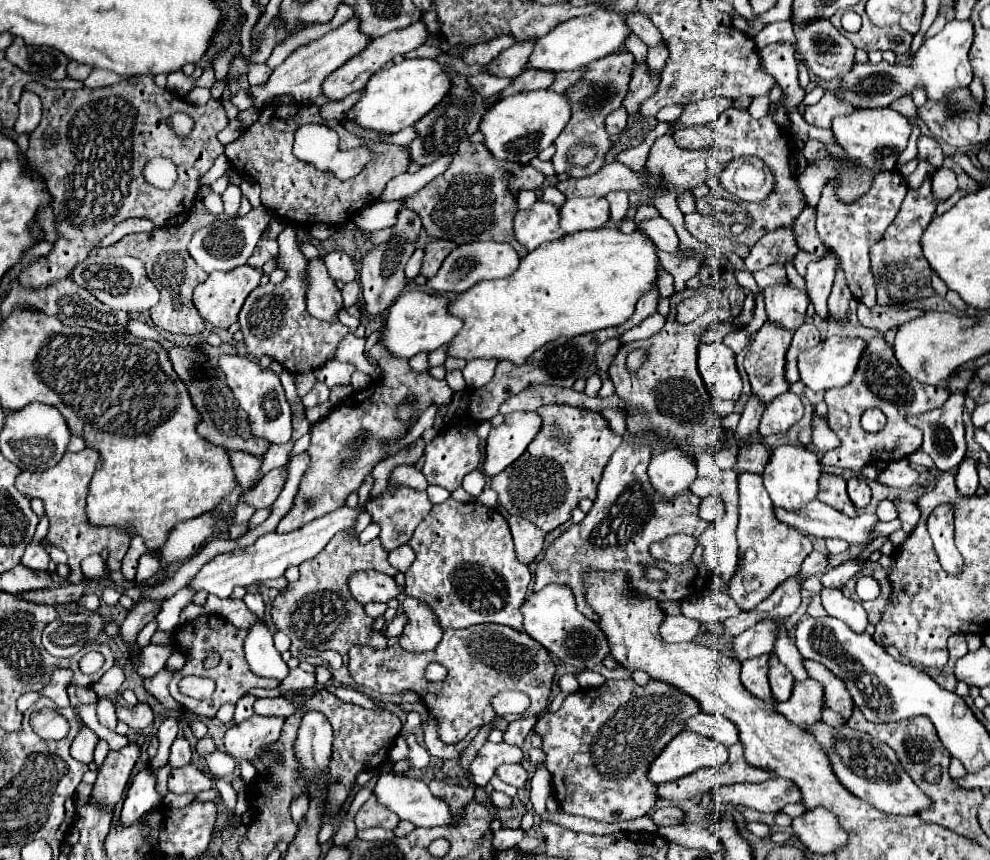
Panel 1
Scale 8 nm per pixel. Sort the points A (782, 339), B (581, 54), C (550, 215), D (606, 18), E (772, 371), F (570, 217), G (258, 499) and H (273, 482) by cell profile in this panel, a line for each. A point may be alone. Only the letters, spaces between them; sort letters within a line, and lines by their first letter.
A E
B D
C
F
G H

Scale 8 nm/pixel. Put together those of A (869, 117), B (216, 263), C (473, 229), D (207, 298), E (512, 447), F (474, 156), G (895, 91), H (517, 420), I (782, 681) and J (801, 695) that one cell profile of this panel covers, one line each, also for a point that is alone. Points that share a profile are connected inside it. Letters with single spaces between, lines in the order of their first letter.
A
B
C F
D
E H
G
I
J

